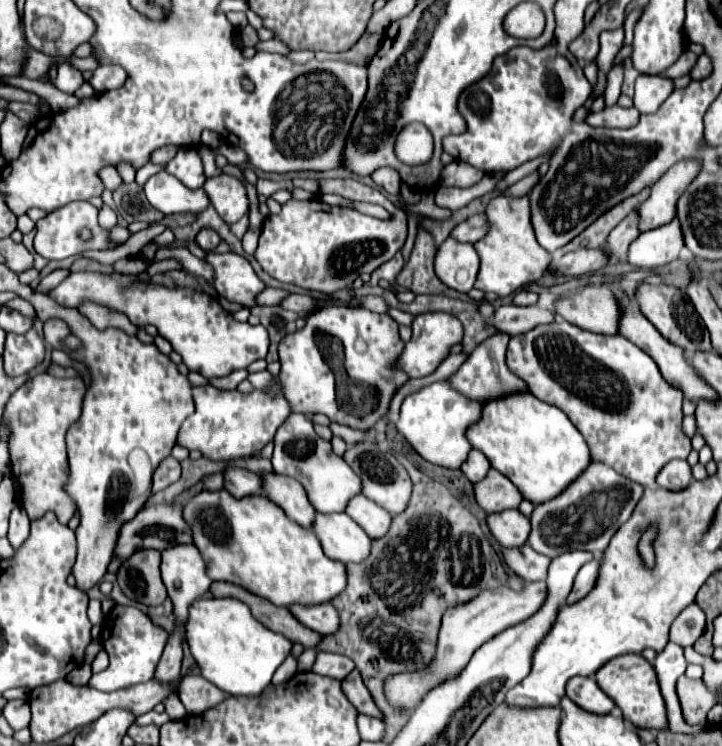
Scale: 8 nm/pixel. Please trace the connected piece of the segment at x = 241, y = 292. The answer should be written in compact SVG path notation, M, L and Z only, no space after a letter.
M208 253L206 261L214 265L216 271L216 291L232 303L242 307L256 307L256 297L264 291L262 279L254 273L246 257L236 253Z

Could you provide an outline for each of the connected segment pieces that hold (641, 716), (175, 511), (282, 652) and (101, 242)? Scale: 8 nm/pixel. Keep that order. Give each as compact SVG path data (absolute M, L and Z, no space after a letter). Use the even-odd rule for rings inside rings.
M622 655L622 657L610 659L608 665L600 667L600 671L594 673L594 677L600 689L610 699L614 699L614 703L622 709L624 719L630 721L634 727L642 727L642 729L666 727L666 707L658 687L658 679L656 679L654 667L642 655Z
M170 503L144 505L136 513L136 519L130 519L128 523L124 523L124 527L120 527L120 539L116 541L114 559L118 559L118 557L126 559L132 553L136 553L138 549L156 549L156 551L162 551L166 547L180 545L180 543L192 543L192 531L186 525L186 521L182 519L182 509L174 507Z
M232 597L198 599L188 609L186 643L202 669L202 677L230 695L258 695L272 681L274 671L286 659L292 643L256 621L246 603Z
M88 201L68 203L36 223L34 249L48 261L60 261L60 259L72 257L80 251L86 251L86 249L112 249L112 247L114 245L108 241L108 231L100 229L100 225L98 225L98 209L94 205L90 205ZM82 229L90 229L92 237L88 241L82 241L82 237L80 237Z

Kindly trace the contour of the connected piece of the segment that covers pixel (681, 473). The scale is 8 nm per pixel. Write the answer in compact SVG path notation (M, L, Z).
M672 459L656 477L656 483L668 491L682 491L692 483L692 469L684 459Z

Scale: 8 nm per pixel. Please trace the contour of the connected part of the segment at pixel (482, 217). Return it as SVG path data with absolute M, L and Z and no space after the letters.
M478 213L478 215L468 217L464 223L460 223L460 225L452 231L452 237L458 239L458 241L464 241L464 243L476 243L476 241L480 241L486 233L488 233L486 213Z

